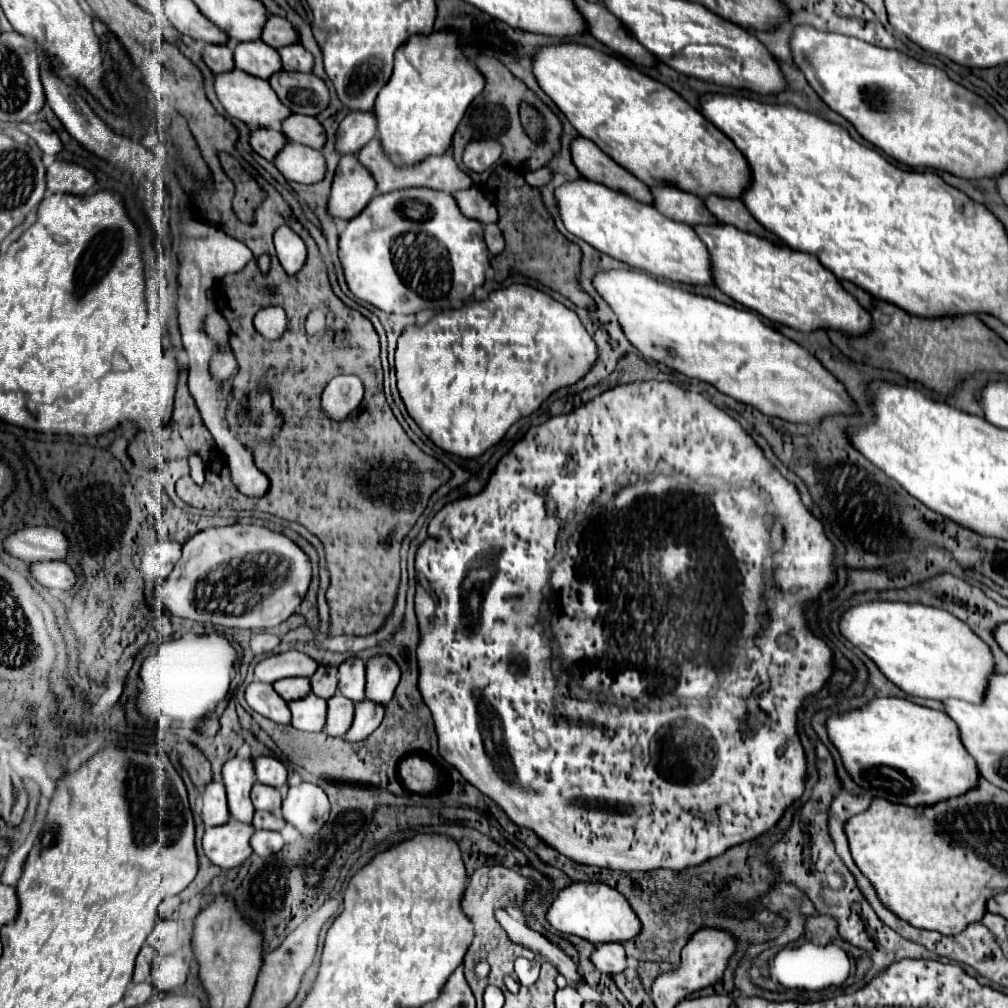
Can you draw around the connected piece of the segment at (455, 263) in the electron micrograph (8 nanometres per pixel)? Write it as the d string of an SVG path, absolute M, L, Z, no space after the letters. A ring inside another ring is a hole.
M409 187L409 189L399 189L399 191L393 191L393 193L383 193L383 195L373 197L373 201L369 201L369 205L357 217L353 217L347 223L347 227L343 229L343 233L339 235L339 259L341 259L343 271L345 271L345 281L351 289L351 293L355 297L375 305L377 309L387 311L387 313L417 313L417 311L423 311L423 309L435 309L435 311L451 309L449 303L469 299L473 295L475 287L483 285L485 269L489 267L489 252L487 245L485 245L485 239L483 239L483 223L465 217L461 213L453 193L437 191L437 189L429 189L429 187Z

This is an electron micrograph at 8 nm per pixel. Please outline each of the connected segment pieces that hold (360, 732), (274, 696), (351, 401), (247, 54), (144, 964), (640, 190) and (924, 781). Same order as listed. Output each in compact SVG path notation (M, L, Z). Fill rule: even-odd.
M369 699L355 703L355 719L345 737L349 737L351 741L365 739L369 733L373 733L379 727L383 713L385 713L385 707L381 703L375 703Z
M255 681L247 687L245 691L245 699L249 703L251 709L255 709L257 713L261 713L263 717L281 723L281 725L289 725L291 723L291 711L287 701L273 689L273 685L269 683L261 683Z
M339 375L323 391L323 411L333 421L343 421L363 399L363 383L355 375Z
M263 41L237 43L233 45L233 53L235 53L235 67L255 77L269 79L273 73L283 69L277 49L265 45Z
M147 945L141 947L137 959L135 959L135 971L133 971L133 983L143 983L149 981L149 973L151 973L151 959L153 959L153 949L149 949Z
M583 137L575 139L571 145L571 155L579 173L585 175L589 181L607 185L609 189L637 197L637 201L641 203L653 205L651 189L643 181L633 177L633 173L617 165L609 155L605 155L597 145L593 145L593 141Z
M881 697L869 701L863 709L841 713L827 719L827 731L833 745L839 749L845 769L851 773L855 783L875 797L883 797L893 803L905 805L935 805L937 801L947 801L965 795L975 785L979 785L979 767L975 759L967 753L961 743L961 733L957 723L943 711L921 707L907 699Z

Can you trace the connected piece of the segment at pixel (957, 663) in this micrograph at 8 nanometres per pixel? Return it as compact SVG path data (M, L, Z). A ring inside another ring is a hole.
M871 601L849 609L841 617L839 627L907 695L935 701L953 697L971 703L985 699L989 677L995 673L991 647L969 625L943 609L921 603Z

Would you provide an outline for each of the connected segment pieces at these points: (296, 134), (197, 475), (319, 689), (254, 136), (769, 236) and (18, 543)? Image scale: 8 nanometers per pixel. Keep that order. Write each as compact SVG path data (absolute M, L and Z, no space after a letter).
M291 115L283 121L283 133L289 137L289 141L313 147L313 149L323 149L327 137L323 125L315 117L307 115Z
M193 454L189 458L191 465L191 477L198 485L203 485L205 482L205 464L201 457L197 454Z
M321 665L317 673L311 677L311 691L323 699L329 699L337 691L337 667L335 665Z
M273 129L251 131L251 147L267 161L273 161L285 145L287 145L287 137L281 131L273 131Z
M707 197L703 199L707 209L721 221L721 223L727 223L727 225L733 225L741 231L747 231L747 233L753 233L757 237L763 237L767 241L773 241L775 245L781 245L781 239L775 235L775 233L769 233L761 223L757 223L753 219L753 215L745 209L745 203L741 199L723 199L723 197Z
M53 527L21 529L5 539L5 551L25 561L65 561L69 553L69 539L63 531Z

